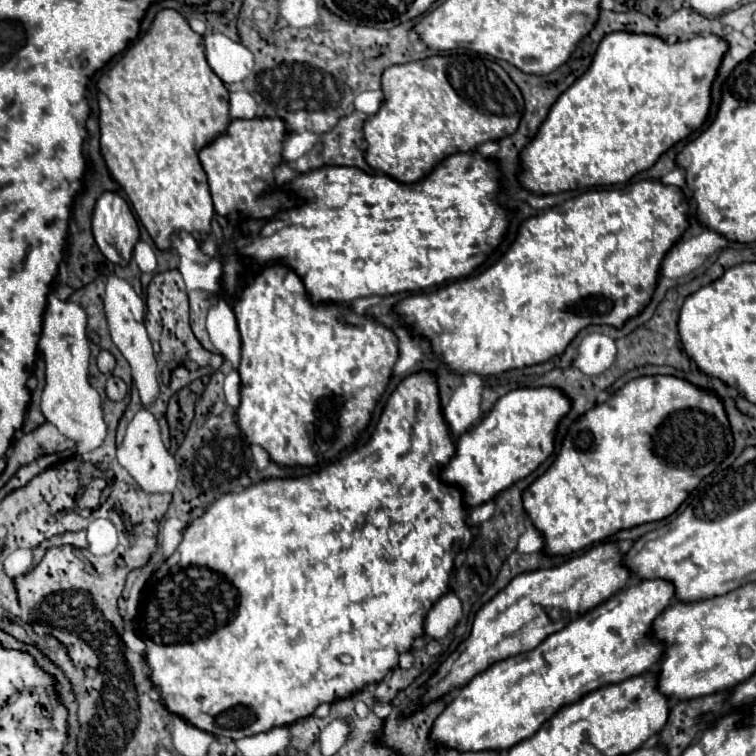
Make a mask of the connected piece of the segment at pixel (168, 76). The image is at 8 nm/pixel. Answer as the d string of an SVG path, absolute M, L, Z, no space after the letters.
M164 9L156 15L150 31L146 35L142 35L140 39L136 39L128 49L126 53L100 77L98 81L98 105L100 105L100 147L102 147L102 153L104 153L104 159L106 159L106 165L112 173L112 177L122 185L122 189L126 191L130 203L134 205L142 225L146 227L146 231L150 233L150 237L154 239L156 247L158 249L170 249L172 247L172 233L178 233L178 231L186 231L188 235L210 235L212 233L212 217L214 217L214 203L212 203L212 195L210 195L210 189L208 189L208 177L200 165L200 159L198 159L198 153L210 145L212 141L216 141L222 133L226 133L228 129L228 123L230 123L230 109L228 109L228 89L226 85L218 79L218 75L210 69L208 61L206 61L206 55L204 55L204 41L202 41L202 35L194 33L190 29L190 25L186 23L186 19L174 11L174 9Z

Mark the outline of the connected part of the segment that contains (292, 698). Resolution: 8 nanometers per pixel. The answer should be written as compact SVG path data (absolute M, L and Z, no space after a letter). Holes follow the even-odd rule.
M422 369L402 379L390 395L370 441L356 453L350 453L308 475L264 479L242 493L226 493L216 499L202 517L188 525L182 543L170 559L164 561L140 599L140 625L136 625L136 633L146 643L146 663L152 669L150 679L162 689L166 707L172 713L182 713L188 723L214 737L228 737L236 741L274 727L294 725L296 721L310 717L322 703L334 703L336 699L362 691L368 685L380 683L388 671L398 665L398 655L402 651L410 651L414 639L424 635L424 619L428 609L450 589L454 557L460 551L470 549L474 543L474 531L466 523L470 509L464 505L462 489L440 479L440 471L446 467L450 457L454 457L454 449L456 447L440 407L438 379L432 371ZM342 655L350 655L352 663L342 663Z

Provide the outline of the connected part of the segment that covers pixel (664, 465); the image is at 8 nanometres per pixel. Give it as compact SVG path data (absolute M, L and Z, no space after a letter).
M674 375L638 377L626 383L626 391L622 387L606 403L596 405L572 423L562 441L560 455L550 469L522 493L524 509L534 527L544 535L546 553L570 555L608 539L620 529L668 517L732 449L734 437L730 421L716 391Z

